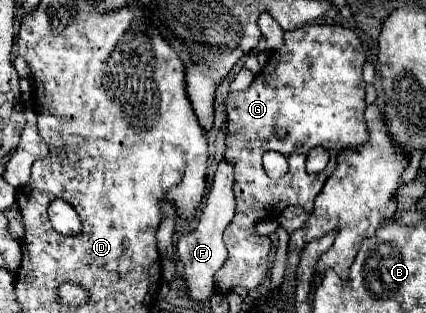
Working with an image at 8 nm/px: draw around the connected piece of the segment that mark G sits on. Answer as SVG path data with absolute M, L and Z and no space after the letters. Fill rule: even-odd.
M304 25L284 33L284 45L268 57L268 63L254 77L252 85L226 99L228 131L224 159L236 169L236 217L224 231L228 259L214 275L216 293L228 295L238 285L246 289L262 285L270 269L268 253L272 241L266 235L258 235L256 225L262 219L268 219L268 215L280 215L292 205L312 213L314 197L322 191L326 179L336 169L336 155L342 149L354 149L368 141L364 121L364 61L366 53L354 31L340 25ZM274 125L286 127L288 137L278 141L272 135ZM318 145L330 153L330 161L324 171L310 175L306 171L306 155ZM266 151L288 155L290 171L278 181L272 181L264 173L262 155Z

